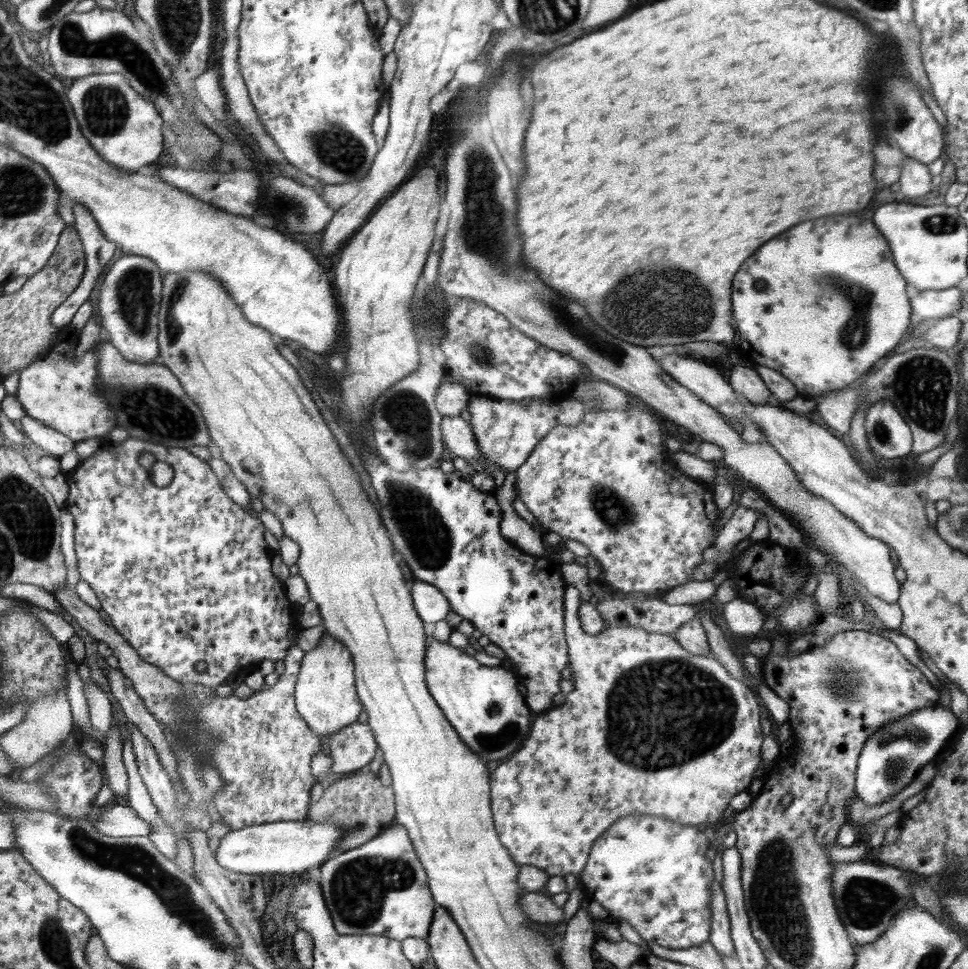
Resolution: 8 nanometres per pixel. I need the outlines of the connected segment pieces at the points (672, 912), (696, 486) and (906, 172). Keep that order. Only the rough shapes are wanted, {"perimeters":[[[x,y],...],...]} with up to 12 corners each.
{"perimeters":[[[636,813],[590,848],[586,902],[648,942],[708,941],[708,831]],[[637,399],[515,470],[623,593],[694,581],[722,512]],[[906,156],[897,186],[908,198],[933,190],[926,164]]]}

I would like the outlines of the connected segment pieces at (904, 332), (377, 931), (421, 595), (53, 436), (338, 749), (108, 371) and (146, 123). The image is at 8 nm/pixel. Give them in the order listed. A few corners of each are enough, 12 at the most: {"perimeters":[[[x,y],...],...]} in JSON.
{"perimeters":[[[870,220],[796,224],[732,282],[742,359],[846,389],[913,313]],[[396,824],[331,856],[336,932],[428,937],[436,904]],[[410,582],[414,608],[427,626],[452,607],[439,588]],[[25,415],[17,425],[33,447],[60,457],[75,442]],[[357,720],[330,736],[326,777],[366,767],[372,729]],[[96,346],[97,392],[131,438],[211,441],[200,408],[162,364]],[[119,74],[74,80],[82,136],[110,165],[155,166],[164,120]]]}

